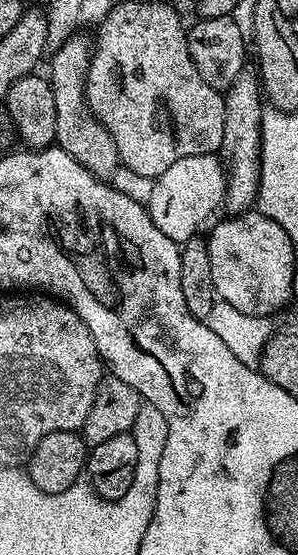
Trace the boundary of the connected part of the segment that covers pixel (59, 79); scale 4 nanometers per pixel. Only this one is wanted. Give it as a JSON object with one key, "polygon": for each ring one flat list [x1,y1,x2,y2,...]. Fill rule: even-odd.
{"polygon":[[76,34,64,40,54,49,55,54,51,58,49,79,53,86,53,106,57,106,55,144,63,148,65,154,77,158,77,162,81,162,81,166,94,176,110,178,121,166,121,161,113,134,95,116,87,100,87,75,93,55,93,40,83,35]]}

